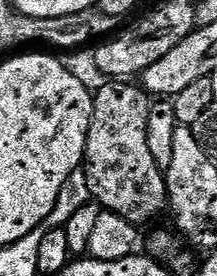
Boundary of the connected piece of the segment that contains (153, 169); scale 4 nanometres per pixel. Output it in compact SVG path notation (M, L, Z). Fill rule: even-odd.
M106 82L102 89L93 93L94 113L91 128L88 130L84 171L88 178L88 190L91 197L101 204L107 212L120 214L128 222L145 226L154 220L167 207L166 177L159 168L156 158L152 158L152 149L148 146L148 114L151 97L145 88L134 82Z

